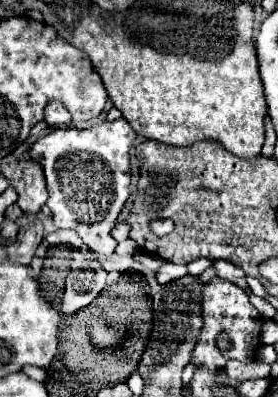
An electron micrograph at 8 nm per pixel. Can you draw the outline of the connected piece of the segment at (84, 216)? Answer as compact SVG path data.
M125 118L115 122L101 122L91 128L57 128L47 136L39 138L31 146L31 156L39 164L43 164L47 188L51 190L51 204L47 204L53 212L53 222L61 230L75 230L77 234L85 232L85 244L99 254L113 254L117 240L111 236L113 226L117 224L119 214L123 212L129 194L131 194L131 162L129 148L135 142L137 134L129 126Z

